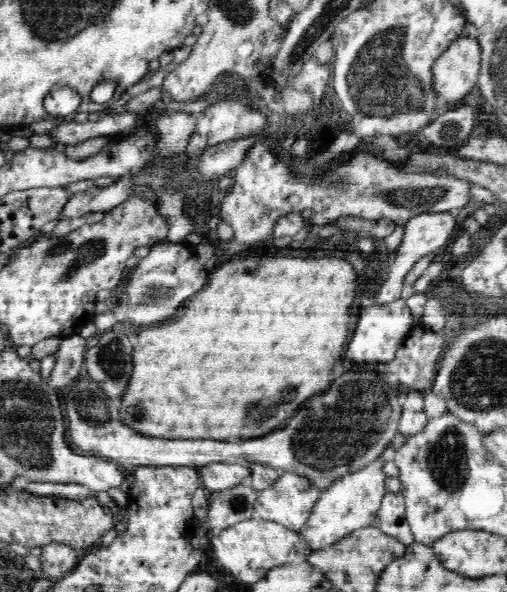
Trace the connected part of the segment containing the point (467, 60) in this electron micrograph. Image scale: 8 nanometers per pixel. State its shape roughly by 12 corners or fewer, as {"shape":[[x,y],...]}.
{"shape":[[459,36],[435,60],[438,102],[455,103],[475,87],[481,46]]}

